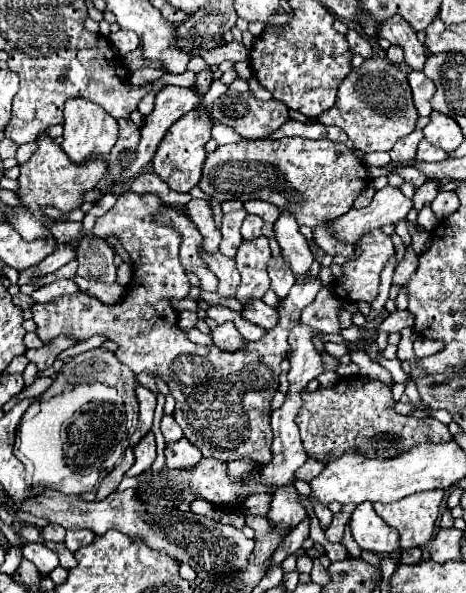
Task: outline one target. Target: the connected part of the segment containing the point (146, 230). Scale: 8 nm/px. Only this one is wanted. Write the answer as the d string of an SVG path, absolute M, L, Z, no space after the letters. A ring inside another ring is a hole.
M129 190L123 192L115 206L93 226L95 236L105 238L109 230L117 234L133 260L133 284L141 286L129 286L123 302L113 306L107 306L85 292L67 294L47 304L35 304L31 310L37 334L45 344L59 334L69 334L79 342L93 334L109 336L119 344L117 358L125 366L135 374L147 370L151 376L161 376L169 384L169 390L177 400L175 416L183 414L183 418L175 420L181 426L183 436L195 444L205 458L217 458L223 462L253 458L259 464L269 464L273 440L269 414L271 400L279 388L281 362L289 358L287 334L293 324L299 322L301 310L315 300L323 282L319 278L295 282L283 302L283 314L279 316L277 326L267 330L261 340L245 342L245 348L235 352L225 352L217 346L197 346L177 328L177 312L169 304L171 296L187 296L191 286L185 268L179 262L181 234L171 226L157 226L157 222L153 222L153 214L157 214L161 206L163 202L155 194L135 194Z

